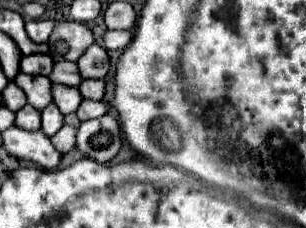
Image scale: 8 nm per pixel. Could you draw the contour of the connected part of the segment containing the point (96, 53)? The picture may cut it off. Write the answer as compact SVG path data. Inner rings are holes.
M91 44L85 54L77 60L81 78L105 78L109 72L109 56L105 48Z

